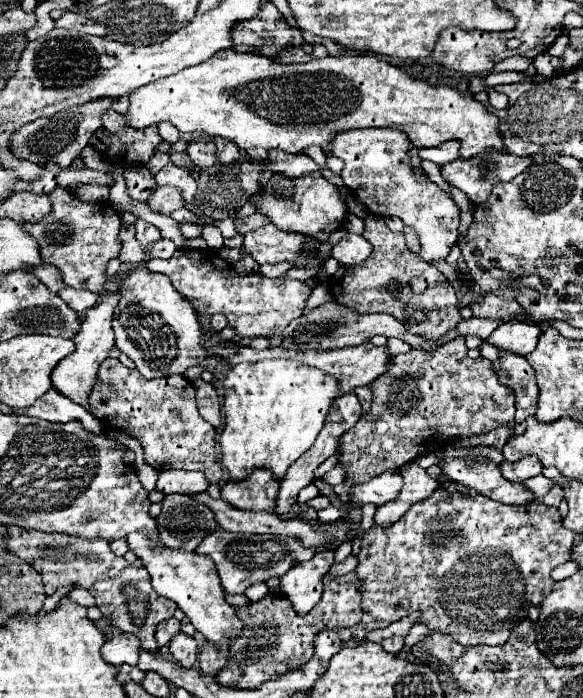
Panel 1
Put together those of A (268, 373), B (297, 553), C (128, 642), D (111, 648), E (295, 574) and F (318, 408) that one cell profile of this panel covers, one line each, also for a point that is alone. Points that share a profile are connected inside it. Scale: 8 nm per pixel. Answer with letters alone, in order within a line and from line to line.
A F
B
C D
E

